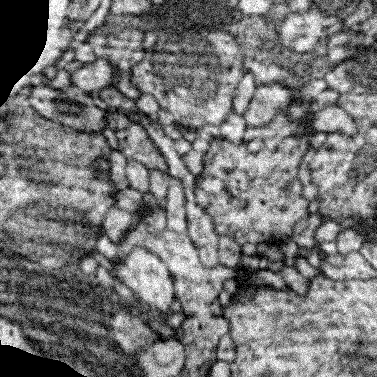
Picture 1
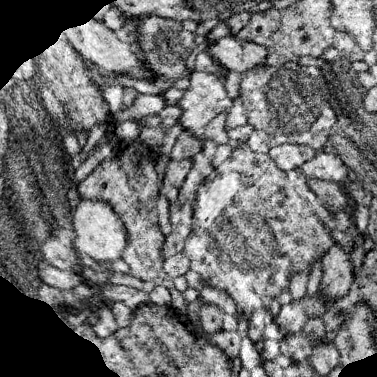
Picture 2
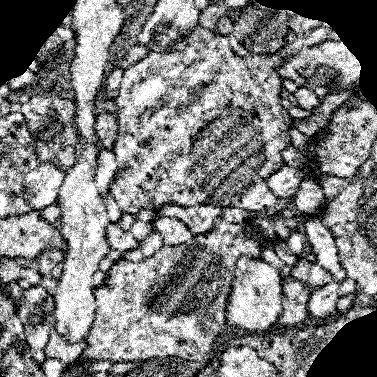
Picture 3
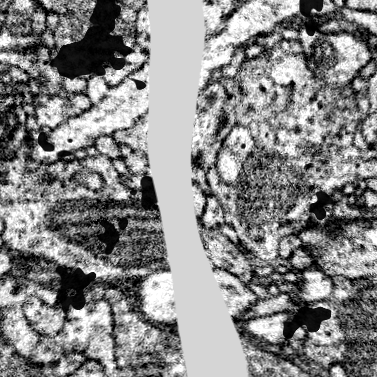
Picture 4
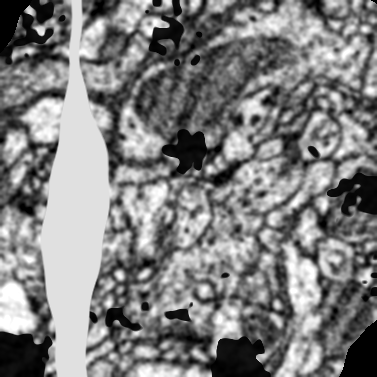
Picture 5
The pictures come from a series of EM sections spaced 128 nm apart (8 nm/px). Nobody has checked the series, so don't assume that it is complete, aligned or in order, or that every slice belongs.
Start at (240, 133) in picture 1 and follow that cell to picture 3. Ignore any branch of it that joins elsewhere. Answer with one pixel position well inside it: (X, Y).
(105, 128)

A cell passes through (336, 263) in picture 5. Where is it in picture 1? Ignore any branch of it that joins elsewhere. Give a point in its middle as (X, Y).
(188, 76)

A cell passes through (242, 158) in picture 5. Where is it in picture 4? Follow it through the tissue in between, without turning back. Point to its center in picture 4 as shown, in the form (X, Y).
(93, 181)

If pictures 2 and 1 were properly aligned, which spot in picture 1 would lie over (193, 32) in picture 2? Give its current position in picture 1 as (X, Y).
(65, 82)

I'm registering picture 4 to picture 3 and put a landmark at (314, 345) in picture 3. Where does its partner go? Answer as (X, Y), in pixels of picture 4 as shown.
(150, 361)

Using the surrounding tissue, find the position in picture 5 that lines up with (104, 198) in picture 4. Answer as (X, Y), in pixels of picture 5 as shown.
(221, 112)

